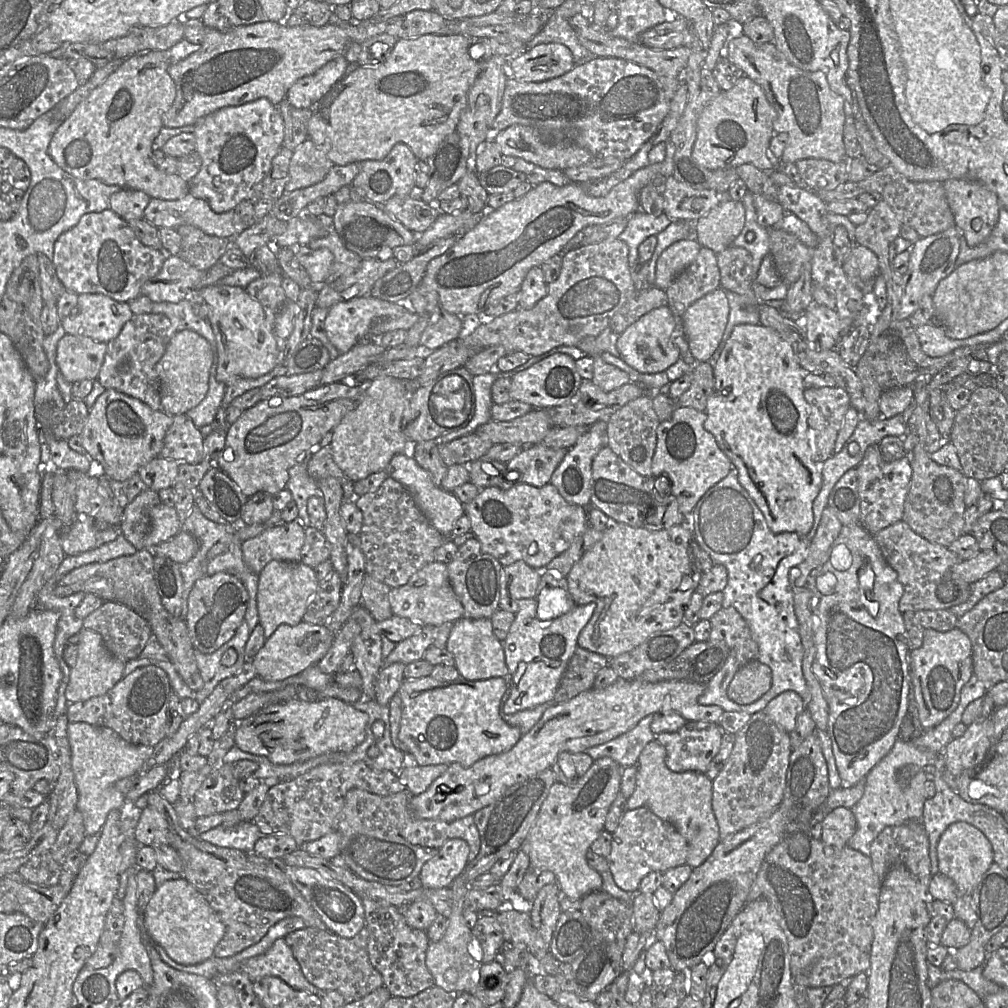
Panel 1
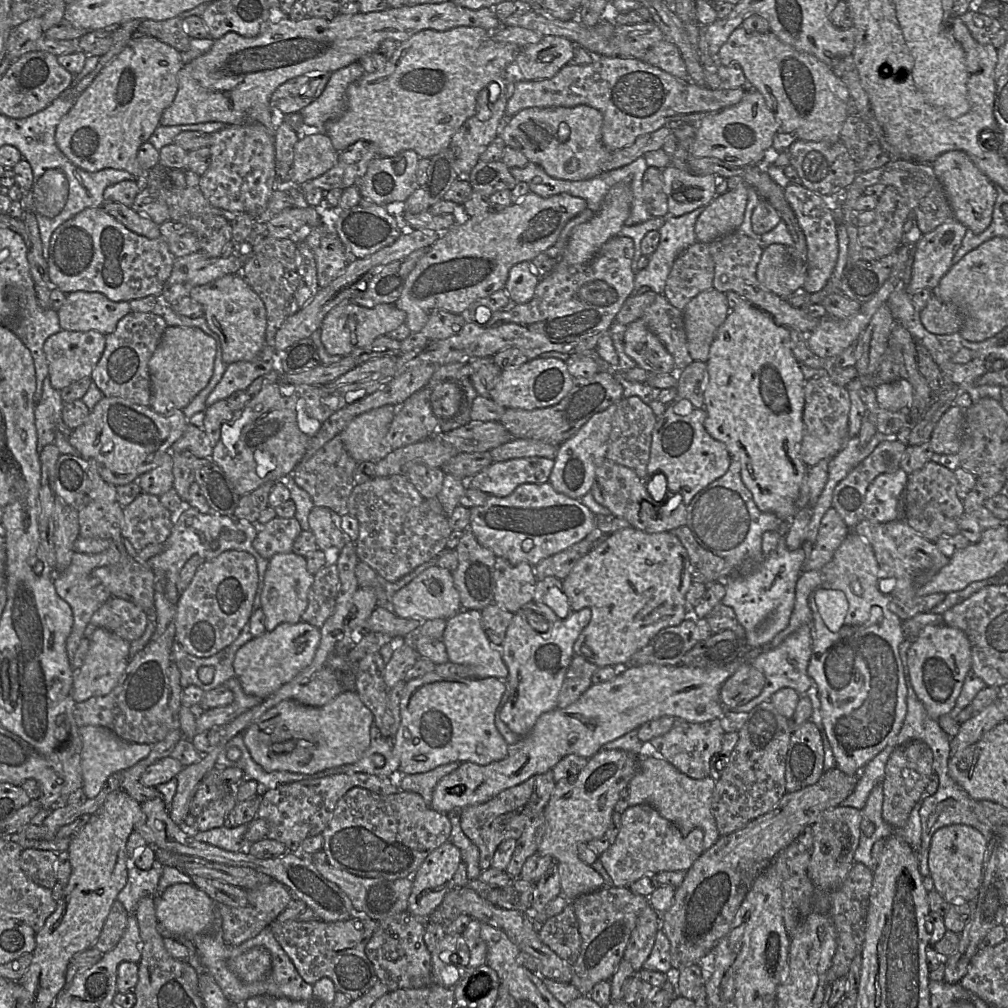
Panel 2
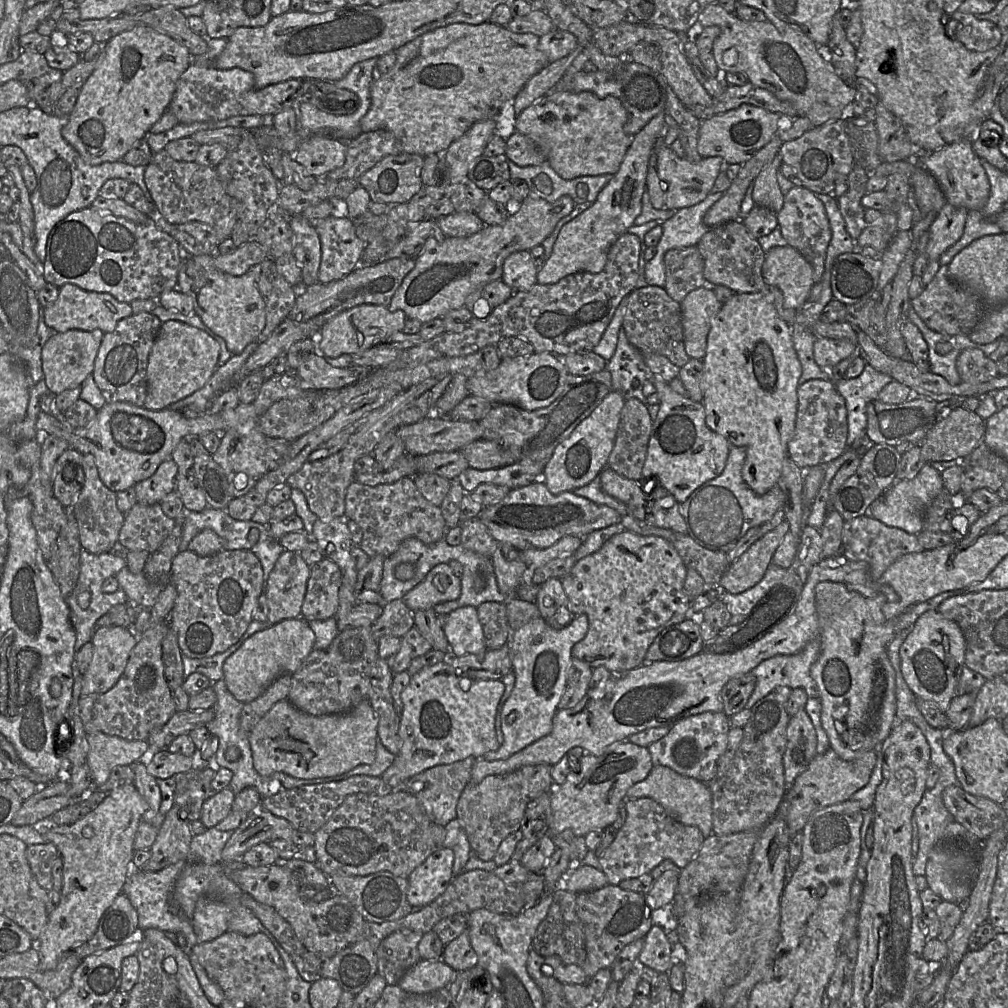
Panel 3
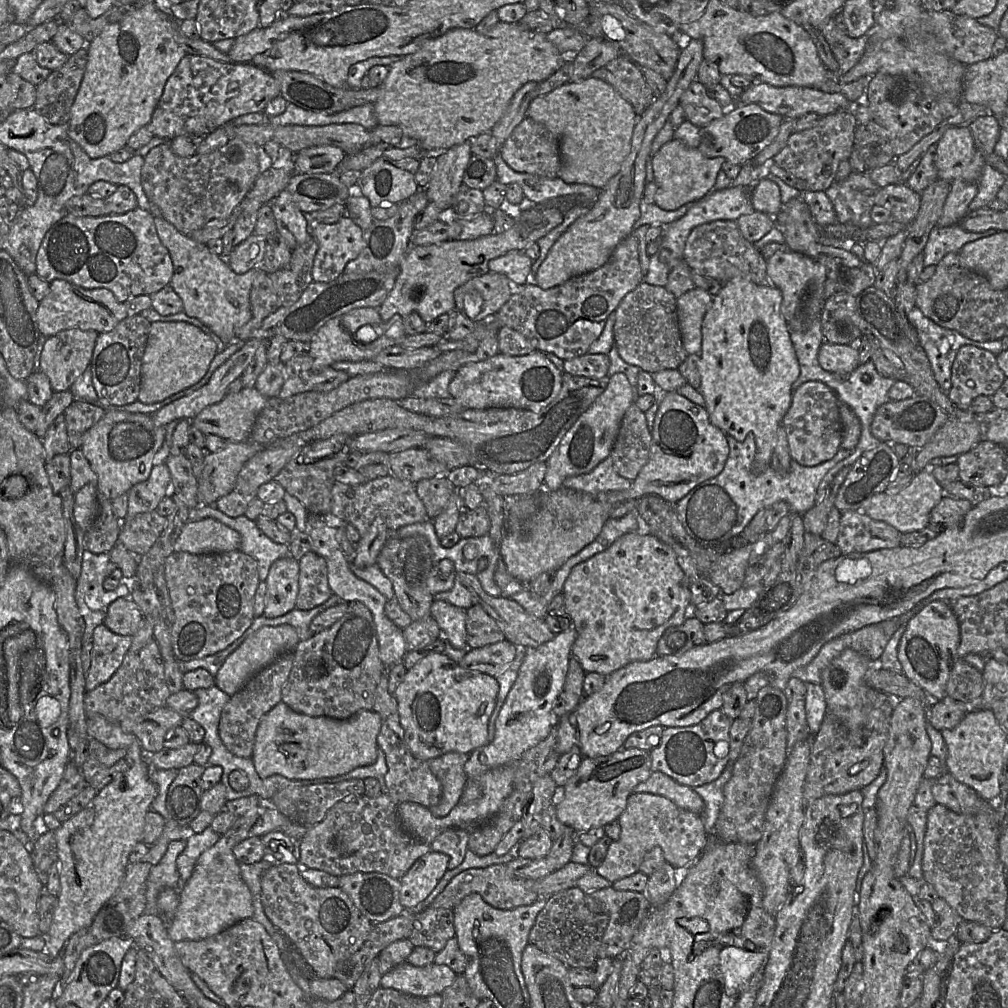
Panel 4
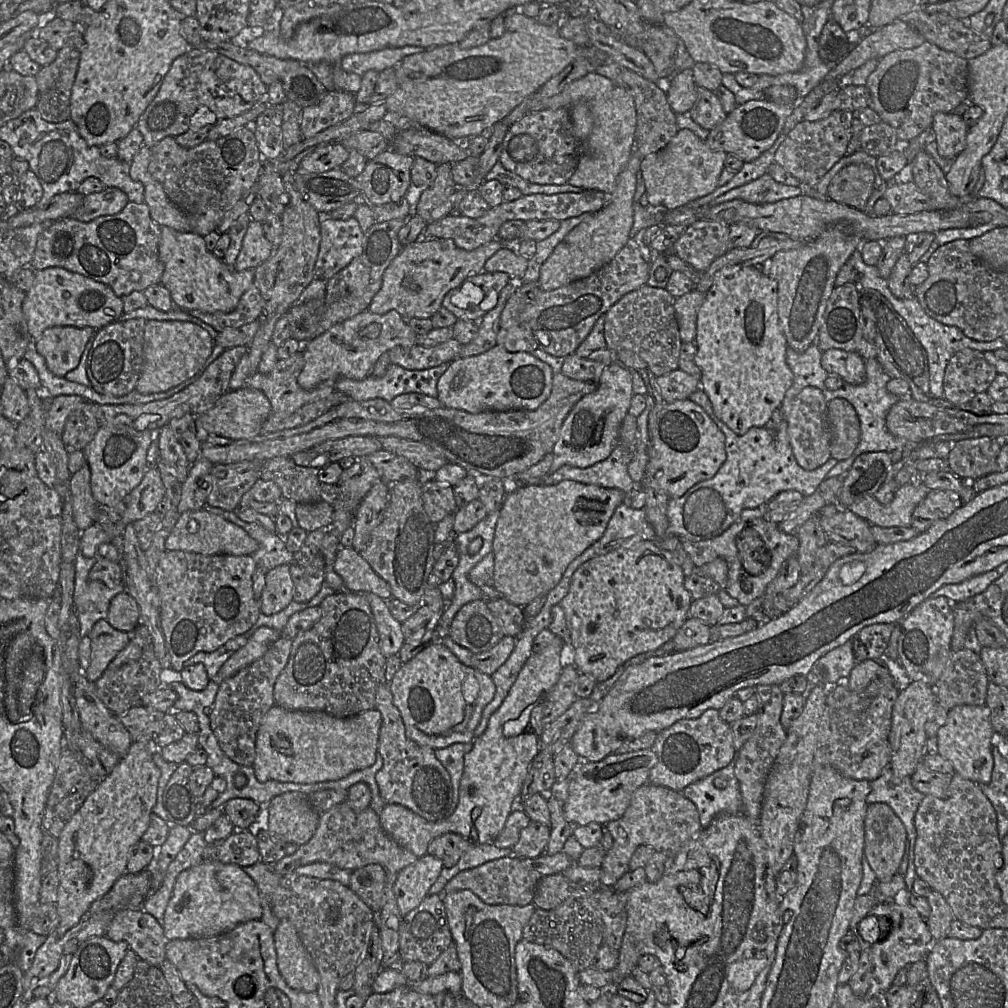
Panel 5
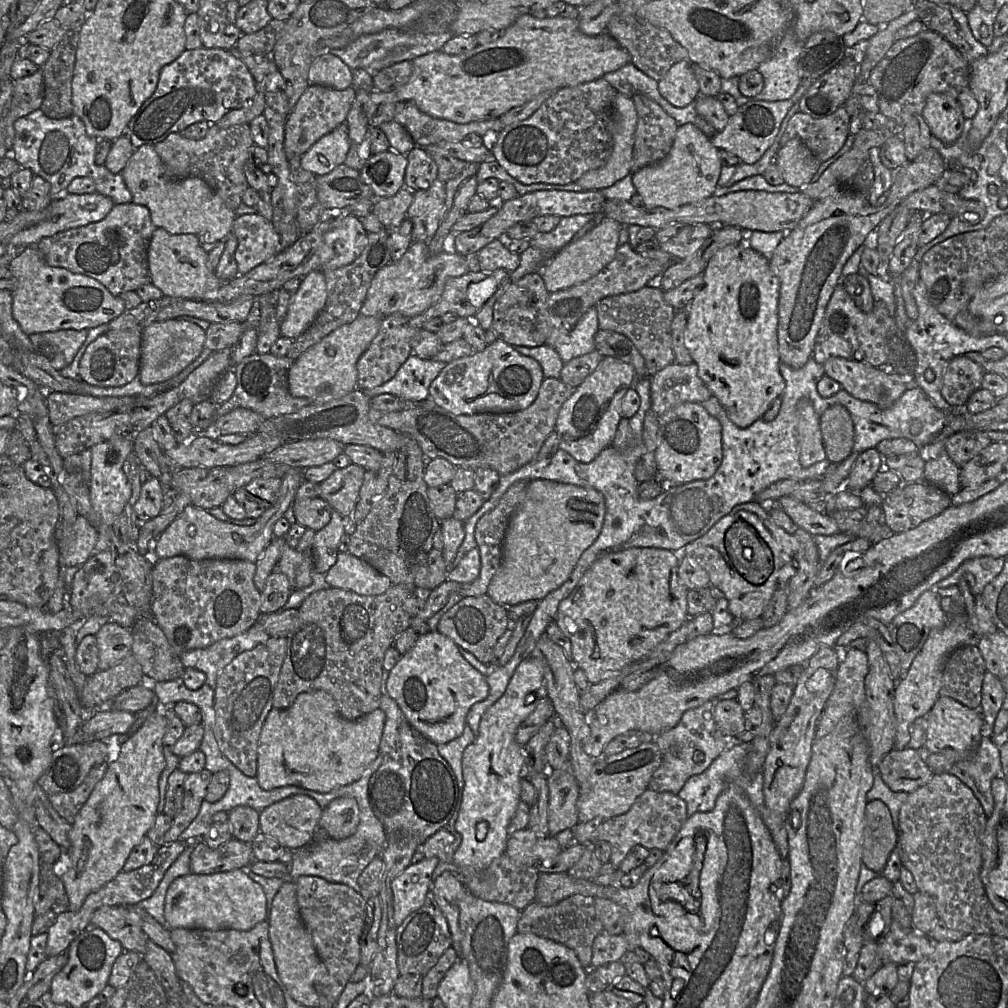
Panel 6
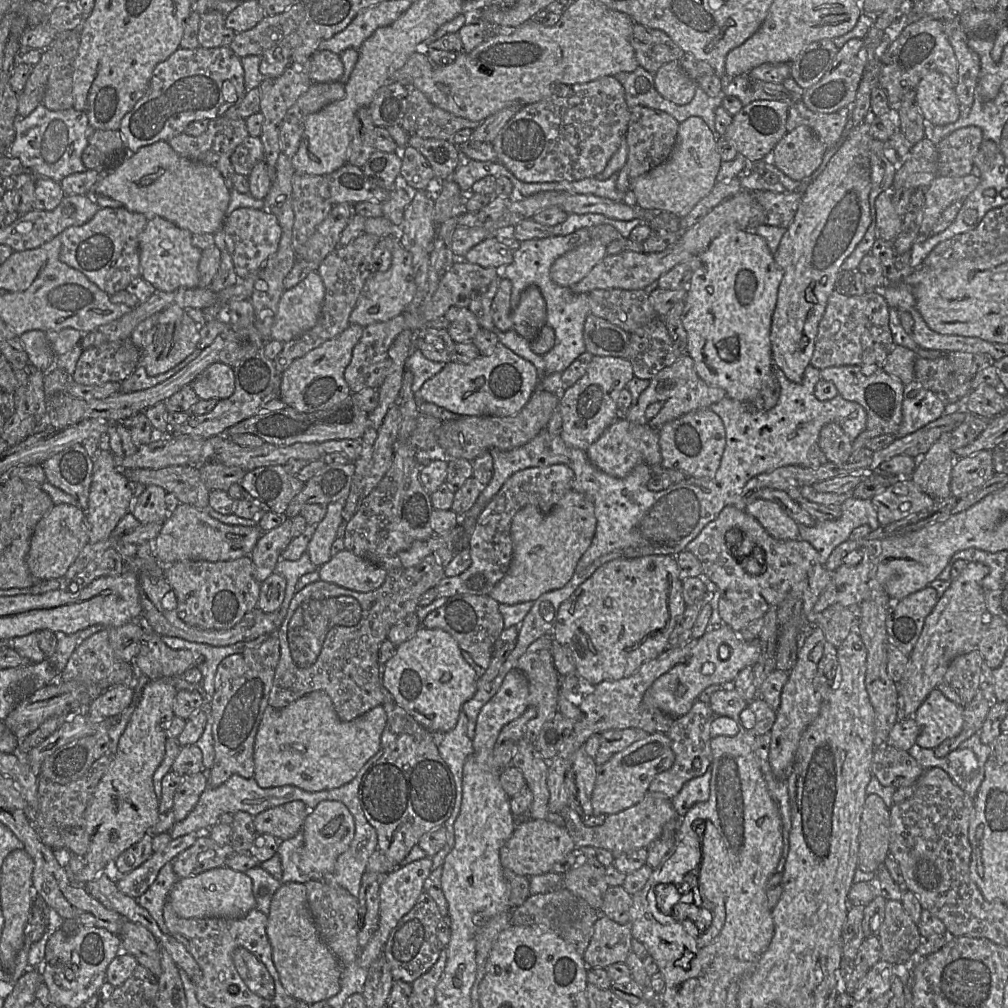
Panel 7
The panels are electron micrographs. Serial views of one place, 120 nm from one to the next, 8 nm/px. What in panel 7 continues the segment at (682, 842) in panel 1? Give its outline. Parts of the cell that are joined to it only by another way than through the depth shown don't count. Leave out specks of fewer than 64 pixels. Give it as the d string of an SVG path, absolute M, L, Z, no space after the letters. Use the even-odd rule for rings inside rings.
M650 791L633 807L617 814L606 815L605 822L600 826L587 827L584 825L581 817L568 806L561 811L560 815L564 820L564 827L576 847L606 849L614 858L632 850L647 848L663 835L664 827L667 824L680 820L671 799L663 794Z

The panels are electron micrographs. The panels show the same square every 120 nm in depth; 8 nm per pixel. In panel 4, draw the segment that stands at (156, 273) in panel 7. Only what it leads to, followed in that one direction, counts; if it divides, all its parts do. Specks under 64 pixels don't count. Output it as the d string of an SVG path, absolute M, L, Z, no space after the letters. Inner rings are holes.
M162 216L154 217L157 234L162 244L168 249L173 263L173 275L169 286L183 301L184 310L189 317L200 320L209 327L226 345L237 340L236 331L244 326L252 317L250 304L250 291L256 269L244 274L235 273L221 256L213 253L206 244L199 243L189 236L179 232L170 222Z

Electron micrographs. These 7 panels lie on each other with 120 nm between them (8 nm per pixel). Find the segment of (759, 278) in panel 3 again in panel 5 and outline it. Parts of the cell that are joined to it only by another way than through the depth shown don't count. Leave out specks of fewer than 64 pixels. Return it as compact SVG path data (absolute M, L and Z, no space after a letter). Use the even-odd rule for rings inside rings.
M714 220L695 222L674 242L672 253L704 273L729 249L729 225Z

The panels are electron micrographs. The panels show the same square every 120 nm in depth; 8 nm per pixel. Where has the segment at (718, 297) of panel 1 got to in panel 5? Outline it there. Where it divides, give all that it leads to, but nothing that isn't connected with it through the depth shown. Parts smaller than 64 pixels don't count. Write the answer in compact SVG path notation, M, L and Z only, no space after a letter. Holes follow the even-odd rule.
M692 290L676 298L675 313L682 342L694 342L697 332L697 315L705 294Z

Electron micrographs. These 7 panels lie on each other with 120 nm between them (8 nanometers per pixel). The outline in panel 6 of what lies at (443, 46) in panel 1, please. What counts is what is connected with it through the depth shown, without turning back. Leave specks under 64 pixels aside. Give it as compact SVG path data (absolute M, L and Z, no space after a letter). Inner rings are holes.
M525 14L502 31L497 40L479 44L467 53L449 55L439 50L414 58L409 81L399 86L395 92L399 101L412 101L422 112L434 118L467 124L497 119L541 93L554 92L564 87L575 87L597 80L629 62L629 53L607 32L597 36L587 36L579 30L578 19L559 16L538 19Z

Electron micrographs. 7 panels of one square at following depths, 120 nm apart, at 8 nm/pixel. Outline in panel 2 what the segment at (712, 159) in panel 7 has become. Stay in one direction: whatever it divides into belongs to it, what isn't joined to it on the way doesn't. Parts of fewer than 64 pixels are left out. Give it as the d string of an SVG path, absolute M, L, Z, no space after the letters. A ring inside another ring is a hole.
M670 164L662 170L662 179L671 216L682 216L706 207L716 197L718 177L715 175L696 175Z

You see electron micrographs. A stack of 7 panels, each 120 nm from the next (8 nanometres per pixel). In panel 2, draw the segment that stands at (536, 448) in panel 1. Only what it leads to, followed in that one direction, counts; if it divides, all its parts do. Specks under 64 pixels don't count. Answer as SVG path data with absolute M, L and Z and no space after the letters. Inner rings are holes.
M539 456L493 462L470 477L466 485L488 495L506 497L524 483L549 482L553 466L554 459Z

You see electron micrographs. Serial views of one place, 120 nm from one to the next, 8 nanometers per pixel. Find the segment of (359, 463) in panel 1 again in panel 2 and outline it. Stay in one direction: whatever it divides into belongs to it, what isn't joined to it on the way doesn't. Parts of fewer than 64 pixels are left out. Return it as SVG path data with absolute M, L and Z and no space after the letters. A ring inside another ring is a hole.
M385 405L354 418L339 434L349 455L357 462L378 461L393 450L386 435L397 407Z

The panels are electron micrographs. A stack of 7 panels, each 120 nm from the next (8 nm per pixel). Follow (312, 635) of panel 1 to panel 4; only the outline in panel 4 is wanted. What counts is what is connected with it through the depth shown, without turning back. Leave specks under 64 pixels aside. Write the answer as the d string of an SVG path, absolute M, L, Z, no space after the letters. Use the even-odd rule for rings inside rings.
M289 624L261 627L226 658L216 675L216 685L229 696L234 695L253 675L271 664L278 656L286 652L294 652L299 642L295 628Z

